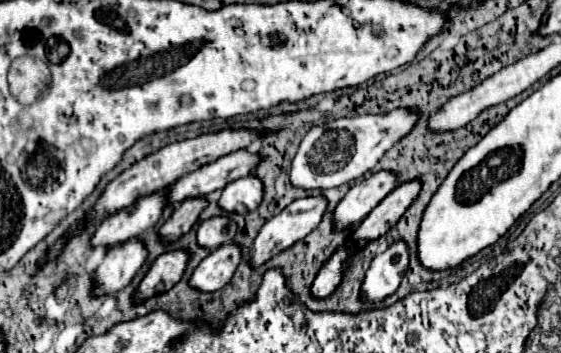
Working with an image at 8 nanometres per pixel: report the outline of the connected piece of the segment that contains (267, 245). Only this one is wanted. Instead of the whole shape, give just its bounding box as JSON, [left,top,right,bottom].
[249,197,327,269]

